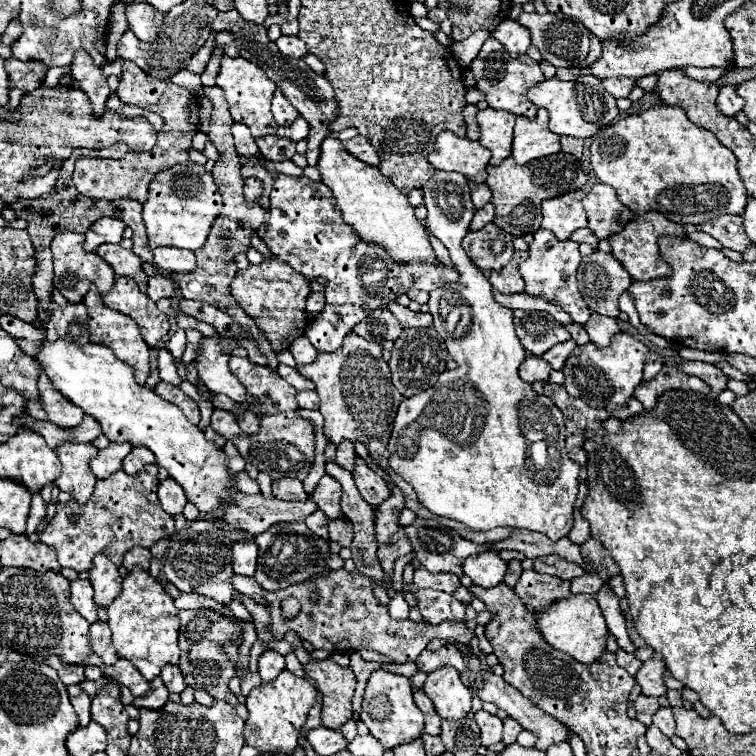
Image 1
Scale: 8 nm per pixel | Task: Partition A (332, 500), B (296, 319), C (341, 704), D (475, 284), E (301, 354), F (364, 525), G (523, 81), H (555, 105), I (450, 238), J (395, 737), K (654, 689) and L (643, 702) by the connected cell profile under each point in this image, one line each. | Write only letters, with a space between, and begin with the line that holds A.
A
B
C
D I
E
F
G
H
J
K
L

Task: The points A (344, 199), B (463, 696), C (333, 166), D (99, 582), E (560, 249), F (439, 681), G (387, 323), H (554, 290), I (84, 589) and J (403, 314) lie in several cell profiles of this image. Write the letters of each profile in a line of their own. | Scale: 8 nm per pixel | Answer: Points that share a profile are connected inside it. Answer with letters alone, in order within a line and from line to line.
A C
B F
D
E H
G
I
J

